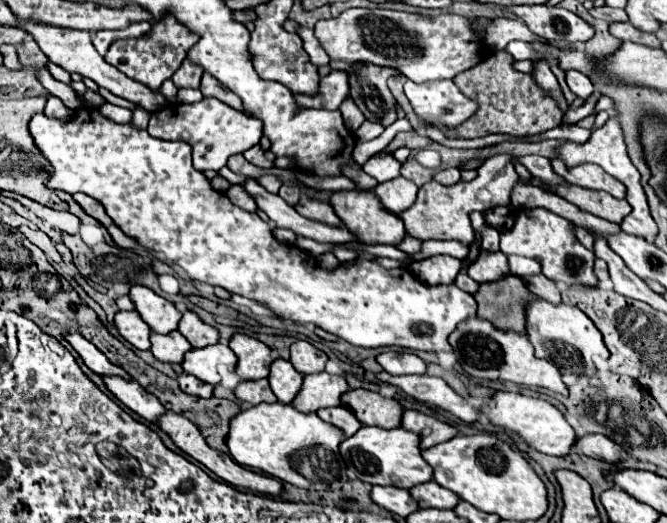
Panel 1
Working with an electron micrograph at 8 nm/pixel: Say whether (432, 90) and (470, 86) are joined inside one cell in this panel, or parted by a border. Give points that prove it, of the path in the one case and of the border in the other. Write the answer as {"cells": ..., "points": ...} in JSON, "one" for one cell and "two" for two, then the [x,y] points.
{"cells":"two","points":[[442,127],[457,127],[459,124],[465,123],[466,119],[469,119],[478,108],[478,104],[469,97],[466,97],[453,80]]}

